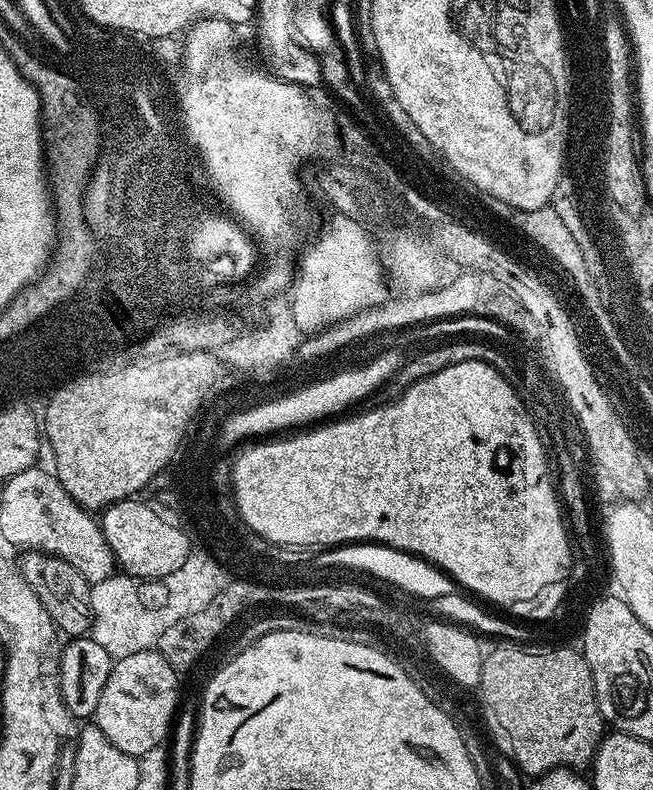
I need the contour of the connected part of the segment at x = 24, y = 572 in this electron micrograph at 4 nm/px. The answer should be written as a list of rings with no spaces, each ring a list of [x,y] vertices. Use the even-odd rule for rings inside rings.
[[[28,550],[18,563],[21,578],[34,590],[38,602],[46,606],[52,621],[61,633],[69,632],[72,638],[80,638],[89,631],[92,625],[91,587],[77,569],[64,560],[43,550]]]

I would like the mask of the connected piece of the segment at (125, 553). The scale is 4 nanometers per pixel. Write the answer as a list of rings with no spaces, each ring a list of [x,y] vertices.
[[[123,503],[113,504],[102,517],[105,541],[115,553],[119,565],[128,568],[130,575],[146,580],[159,580],[179,573],[178,565],[184,560],[187,544],[176,529],[164,524],[164,520],[157,520],[146,508]]]

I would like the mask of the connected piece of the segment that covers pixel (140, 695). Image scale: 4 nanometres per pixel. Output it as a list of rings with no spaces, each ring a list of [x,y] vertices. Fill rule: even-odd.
[[[159,651],[132,654],[115,661],[98,698],[94,713],[96,727],[118,746],[118,750],[137,758],[161,747],[176,716],[176,703],[180,700],[179,679],[176,669]]]

